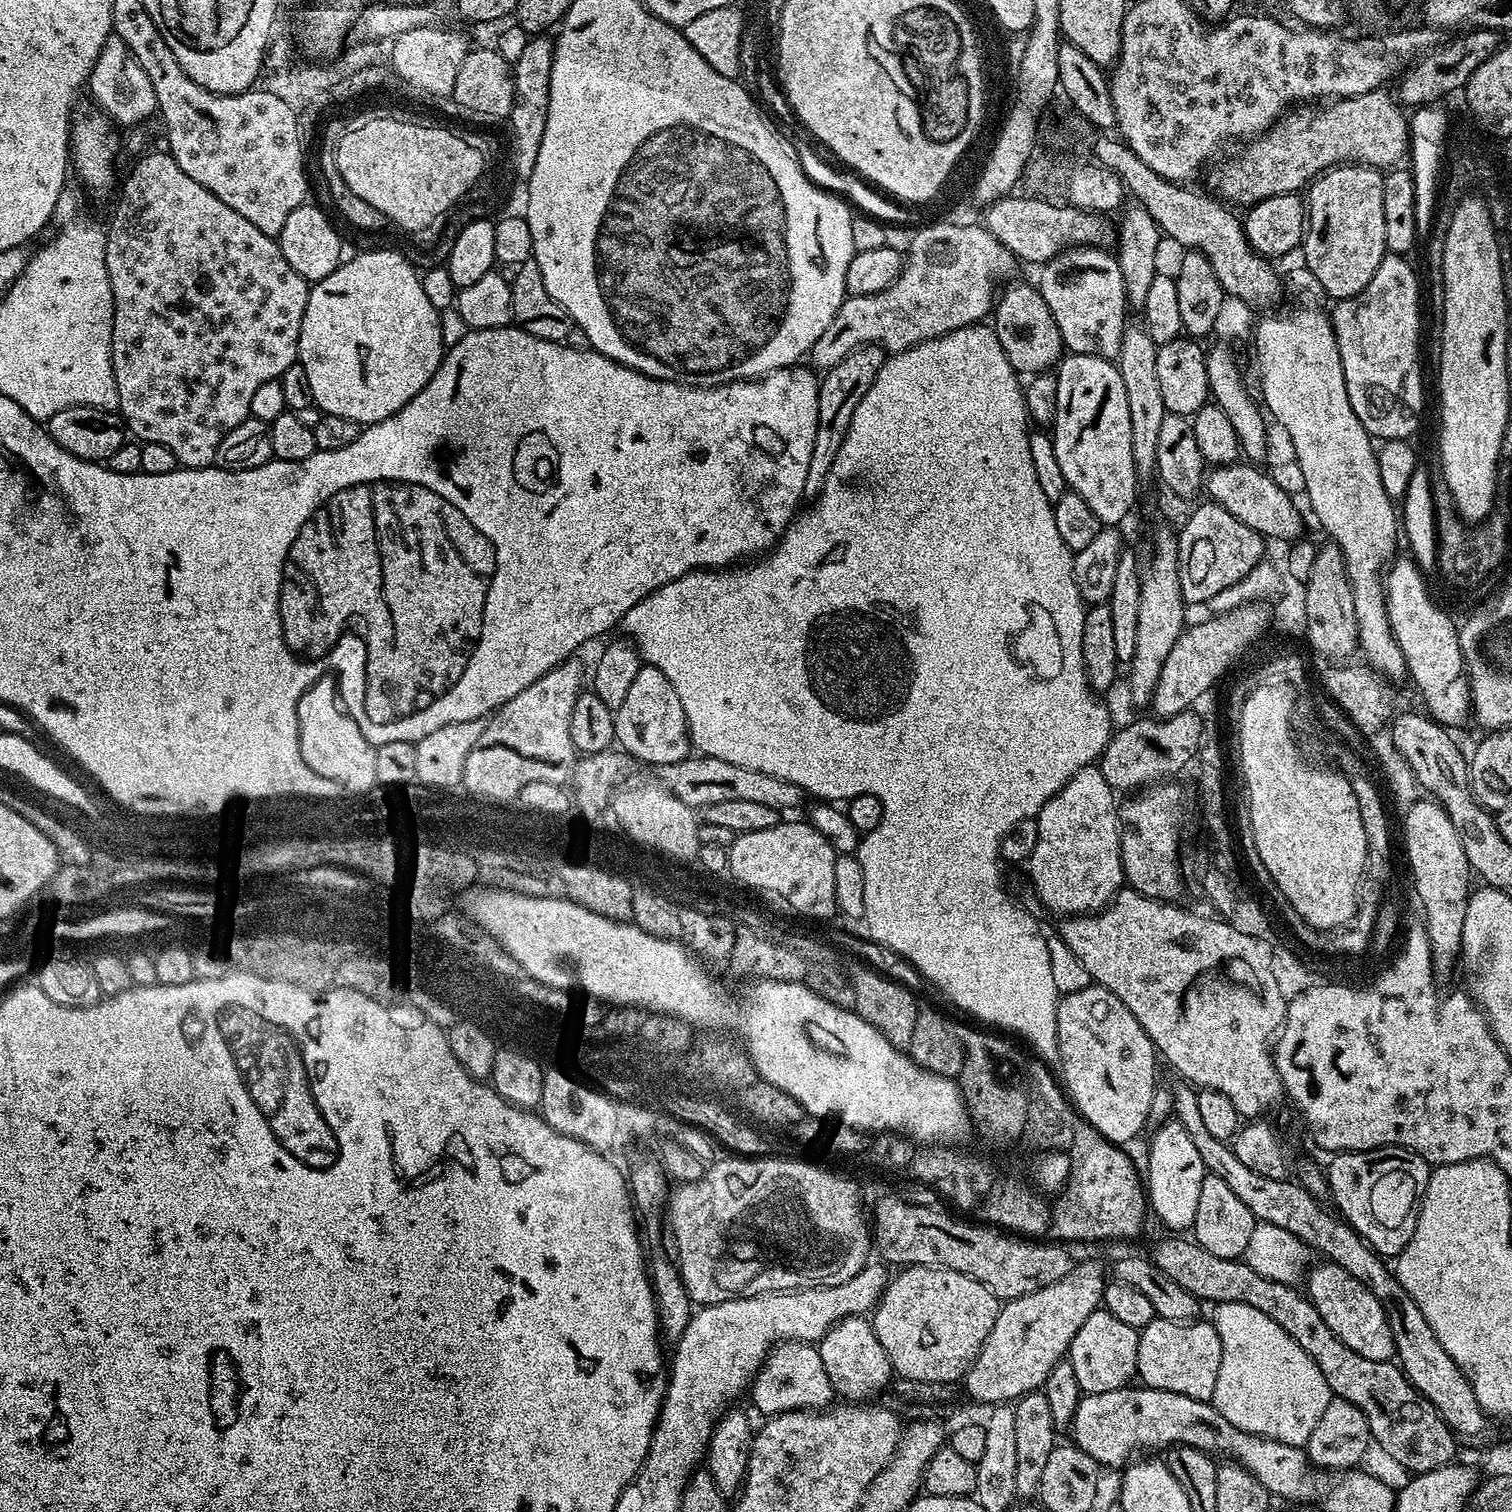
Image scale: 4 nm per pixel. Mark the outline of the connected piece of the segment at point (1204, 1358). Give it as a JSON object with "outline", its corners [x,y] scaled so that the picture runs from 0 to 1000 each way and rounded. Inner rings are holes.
{"outline":[[[761,873],[757,878],[753,879],[753,901],[751,910],[755,916],[766,919],[774,919],[776,922],[784,922],[784,925],[792,925],[801,927],[803,916],[806,915],[806,903],[808,903],[808,885],[806,885],[806,880],[801,874],[786,874],[780,876],[773,873]]]}

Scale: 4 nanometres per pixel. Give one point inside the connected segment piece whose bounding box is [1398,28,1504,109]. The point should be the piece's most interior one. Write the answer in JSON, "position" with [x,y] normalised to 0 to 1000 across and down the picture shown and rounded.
{"position":[949,51]}

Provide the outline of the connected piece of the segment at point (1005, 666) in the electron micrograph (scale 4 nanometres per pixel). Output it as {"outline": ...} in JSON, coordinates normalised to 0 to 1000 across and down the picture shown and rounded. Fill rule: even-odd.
{"outline":[[[649,213],[642,214],[638,217],[634,217],[621,222],[617,225],[613,225],[609,228],[605,228],[596,233],[591,233],[587,236],[577,255],[573,259],[572,262],[567,266],[564,276],[562,276],[562,283],[559,286],[559,291],[556,297],[554,298],[552,307],[546,317],[545,323],[540,328],[537,334],[538,336],[532,335],[521,347],[518,354],[517,354],[513,362],[507,366],[503,367],[501,373],[492,372],[489,374],[479,374],[476,377],[461,377],[455,378],[446,385],[440,385],[435,390],[433,390],[419,403],[413,406],[411,411],[412,420],[417,423],[422,431],[423,436],[427,440],[438,443],[440,448],[443,448],[443,454],[448,458],[448,462],[451,464],[451,470],[454,472],[455,478],[455,485],[457,491],[461,498],[478,501],[478,504],[485,504],[485,507],[493,507],[493,509],[504,509],[504,512],[512,512],[512,515],[520,515],[520,517],[525,517],[535,527],[542,528],[545,530],[550,530],[552,526],[563,528],[567,525],[578,525],[581,530],[583,530],[583,544],[574,552],[569,555],[566,561],[565,566],[570,573],[570,578],[573,581],[573,602],[572,606],[576,612],[577,616],[581,620],[580,624],[593,629],[598,633],[608,643],[610,647],[618,653],[622,653],[634,666],[653,677],[659,677],[667,683],[673,683],[678,685],[687,698],[690,700],[698,699],[698,694],[698,665],[700,657],[697,652],[697,644],[694,642],[694,628],[693,628],[694,620],[688,617],[688,611],[677,601],[674,601],[671,596],[667,593],[665,588],[661,585],[661,560],[663,554],[673,546],[673,544],[685,541],[688,534],[698,524],[704,520],[714,509],[720,506],[724,506],[730,499],[730,495],[735,489],[737,479],[733,468],[729,466],[728,461],[722,457],[722,453],[720,452],[720,444],[717,440],[717,433],[716,431],[716,417],[717,416],[717,405],[718,400],[716,393],[713,390],[713,385],[710,384],[710,366],[702,358],[700,354],[700,348],[697,346],[696,331],[692,329],[689,321],[687,321],[687,313],[684,313],[684,303],[681,303],[681,278],[679,266],[677,265],[677,257],[675,249],[668,242],[668,237],[665,237],[665,231],[663,231],[663,226],[660,226],[660,221],[658,216]]]}

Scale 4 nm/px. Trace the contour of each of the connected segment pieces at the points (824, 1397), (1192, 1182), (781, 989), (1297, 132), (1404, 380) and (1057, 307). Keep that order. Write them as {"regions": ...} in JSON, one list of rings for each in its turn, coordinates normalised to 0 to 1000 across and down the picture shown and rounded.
{"regions":[[[[519,886],[514,889],[497,913],[497,923],[501,933],[508,934],[505,935],[547,932],[551,928],[552,921],[546,909],[546,903],[544,903],[542,891],[528,886]]],[[[773,740],[761,751],[762,755],[759,757],[759,778],[758,775],[759,796],[761,804],[765,804],[773,812],[773,815],[783,816],[785,812],[786,814],[790,813],[792,792],[796,789],[795,779],[798,777],[798,773],[795,766],[792,766],[792,761],[787,750],[784,750],[780,741]]],[[[501,647],[495,651],[497,651],[495,652],[495,657],[493,657],[492,662],[489,664],[489,675],[487,677],[490,687],[492,687],[492,690],[491,690],[491,695],[494,696],[503,714],[511,717],[515,722],[519,722],[522,726],[526,728],[534,738],[554,738],[560,745],[567,746],[565,747],[567,749],[597,750],[601,755],[606,757],[606,755],[608,756],[608,758],[632,758],[630,757],[639,753],[642,750],[643,746],[644,747],[644,741],[641,736],[640,731],[638,729],[638,725],[635,722],[634,716],[629,712],[621,712],[615,708],[612,708],[609,704],[604,703],[599,696],[595,696],[589,688],[587,688],[581,680],[579,680],[575,676],[571,675],[569,673],[568,669],[563,667],[556,667],[552,663],[542,659],[532,649]]],[[[911,60],[897,63],[884,65],[875,70],[855,71],[844,81],[840,83],[835,89],[829,90],[825,93],[818,103],[810,106],[808,105],[804,109],[805,111],[802,114],[804,129],[815,136],[827,136],[831,132],[837,132],[841,130],[859,128],[864,125],[871,116],[878,114],[879,111],[884,110],[884,108],[905,108],[913,112],[925,109],[928,106],[926,105],[928,104],[929,100],[931,98],[931,79],[929,77],[929,72],[921,64],[921,67],[917,62],[917,60]]],[[[916,168],[906,189],[892,198],[883,199],[880,204],[881,218],[890,250],[890,261],[898,279],[911,292],[931,291],[939,280],[942,272],[942,249],[939,247],[939,188],[937,180],[926,168]]],[[[728,163],[706,164],[701,167],[687,178],[687,190],[692,202],[694,202],[694,208],[697,208],[697,213],[700,213],[700,218],[704,224],[704,229],[709,234],[721,234],[729,238],[737,239],[742,229],[742,221],[745,216],[743,206],[747,206],[745,192],[742,187],[742,179],[735,166]]]]}

